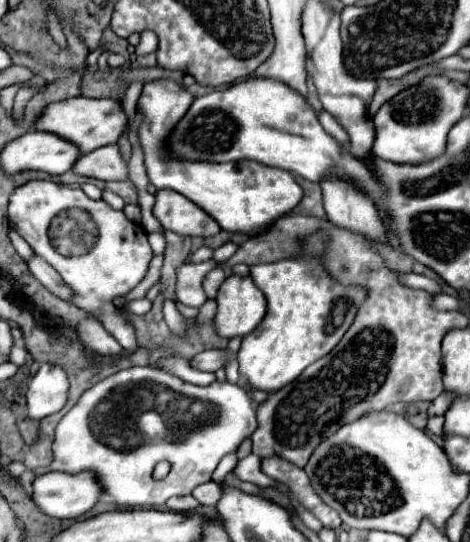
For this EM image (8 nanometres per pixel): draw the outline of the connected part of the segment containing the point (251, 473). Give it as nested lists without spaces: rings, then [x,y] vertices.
[[[249,454],[249,456],[245,456],[243,460],[239,460],[239,464],[235,466],[235,476],[237,476],[239,480],[243,480],[243,482],[253,482],[253,484],[257,484],[257,486],[261,486],[261,488],[277,486],[277,488],[281,488],[283,492],[289,492],[287,486],[271,480],[269,476],[265,476],[265,474],[261,472],[261,460],[259,460],[259,456],[255,456],[255,454]]]

